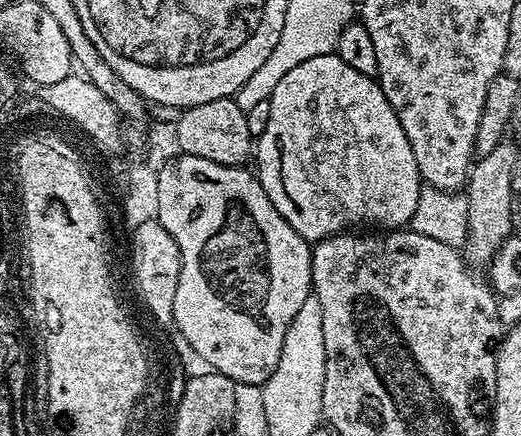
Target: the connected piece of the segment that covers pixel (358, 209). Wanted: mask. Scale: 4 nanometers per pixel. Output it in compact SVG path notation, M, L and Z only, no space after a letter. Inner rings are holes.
M336 52L327 53L317 58L307 59L306 62L301 62L297 67L292 68L287 75L283 75L279 80L279 85L268 97L268 103L271 107L271 119L267 119L267 131L263 131L263 135L255 141L255 161L257 157L255 173L261 178L263 191L267 191L267 199L271 199L275 211L279 211L283 219L287 219L289 226L304 241L316 243L322 241L324 237L334 237L337 233L353 231L358 227L376 227L381 231L396 231L410 224L423 188L421 172L415 163L415 151L411 151L411 143L407 143L407 135L399 123L397 113L391 107L391 103L387 103L387 95L383 95L380 85L374 78L359 75L359 71L347 67L347 63L343 63L343 59L339 59Z

